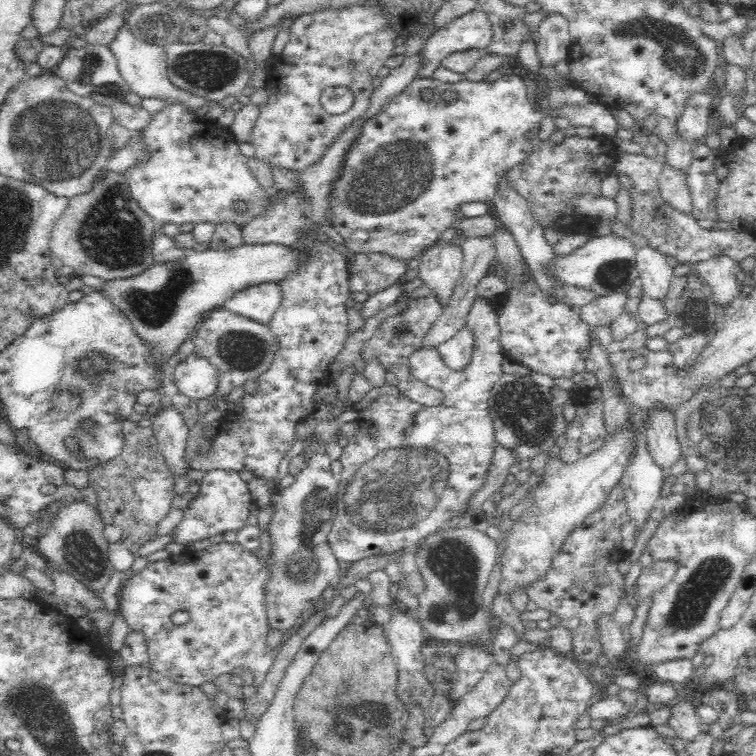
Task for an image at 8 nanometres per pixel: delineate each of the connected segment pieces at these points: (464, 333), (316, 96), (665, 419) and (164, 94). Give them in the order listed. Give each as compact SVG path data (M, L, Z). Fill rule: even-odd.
M465 326L465 328L458 330L448 342L440 344L437 350L446 363L446 367L458 371L463 370L470 363L475 344L476 335L474 335L474 331Z
M367 2L298 14L293 20L289 19L285 27L290 29L290 39L267 68L264 86L267 100L259 104L260 115L248 134L248 142L254 147L255 156L268 165L277 164L296 172L316 162L330 146L330 142L338 136L340 129L364 115L372 94L372 79L385 66L385 62L396 54L394 41L398 36L386 27L382 9ZM326 86L347 86L354 91L354 104L344 114L328 114L320 104L320 94Z
M668 409L656 411L645 426L647 450L657 466L670 475L672 464L680 460L681 447L676 435L674 413Z
M124 23L118 31L116 38L109 44L117 58L118 68L122 78L128 83L130 92L138 94L142 98L160 98L166 103L178 104L188 108L191 112L202 113L213 106L206 99L190 94L176 86L167 75L167 56L165 47L156 44L148 44L144 40L136 38Z

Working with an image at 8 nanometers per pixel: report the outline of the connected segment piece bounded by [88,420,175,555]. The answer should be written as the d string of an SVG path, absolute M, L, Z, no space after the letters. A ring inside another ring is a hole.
M136 421L122 422L124 443L121 454L109 462L89 469L90 488L98 494L98 513L105 525L121 528L122 545L136 555L146 542L157 538L156 528L168 514L174 498L174 479L159 452L153 427Z

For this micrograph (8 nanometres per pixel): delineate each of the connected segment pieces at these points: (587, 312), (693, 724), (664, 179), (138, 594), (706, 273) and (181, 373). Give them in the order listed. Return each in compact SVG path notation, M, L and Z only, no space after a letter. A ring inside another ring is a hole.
M619 292L608 296L597 296L588 304L578 308L582 321L590 326L609 326L625 312L626 293Z
M692 696L686 700L675 702L672 707L672 716L668 720L668 726L674 729L676 737L684 741L692 741L701 733L701 720L695 712L696 703Z
M666 163L660 172L659 187L662 196L671 202L674 208L690 213L692 205L690 205L690 193L685 171Z
M225 541L217 544L211 543L211 545L203 550L183 550L179 554L169 555L166 559L148 562L146 567L130 577L125 584L125 588L120 590L119 608L116 615L120 616L127 623L129 630L133 628L144 634L149 654L148 665L152 667L152 670L167 676L174 682L200 687L204 682L212 682L216 677L226 673L232 673L234 668L240 666L242 668L248 668L253 673L253 683L257 689L261 685L261 682L264 682L266 673L273 665L278 651L278 646L269 648L265 642L269 631L266 609L264 609L264 584L266 584L266 580L268 580L268 571L264 571L264 567L262 567L262 563L260 563L260 558L255 552L245 549L236 541L234 543Z
M725 251L718 252L705 261L692 266L694 274L711 288L712 299L720 305L728 302L738 303L741 283L736 278L739 270L737 261L728 256Z
M196 354L175 365L173 378L180 393L193 401L214 397L220 386L216 366Z

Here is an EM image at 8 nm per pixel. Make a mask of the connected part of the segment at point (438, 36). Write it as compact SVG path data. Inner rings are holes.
M474 10L454 18L436 29L418 52L420 70L414 79L430 78L442 60L456 51L484 49L493 37L493 26L482 10Z

